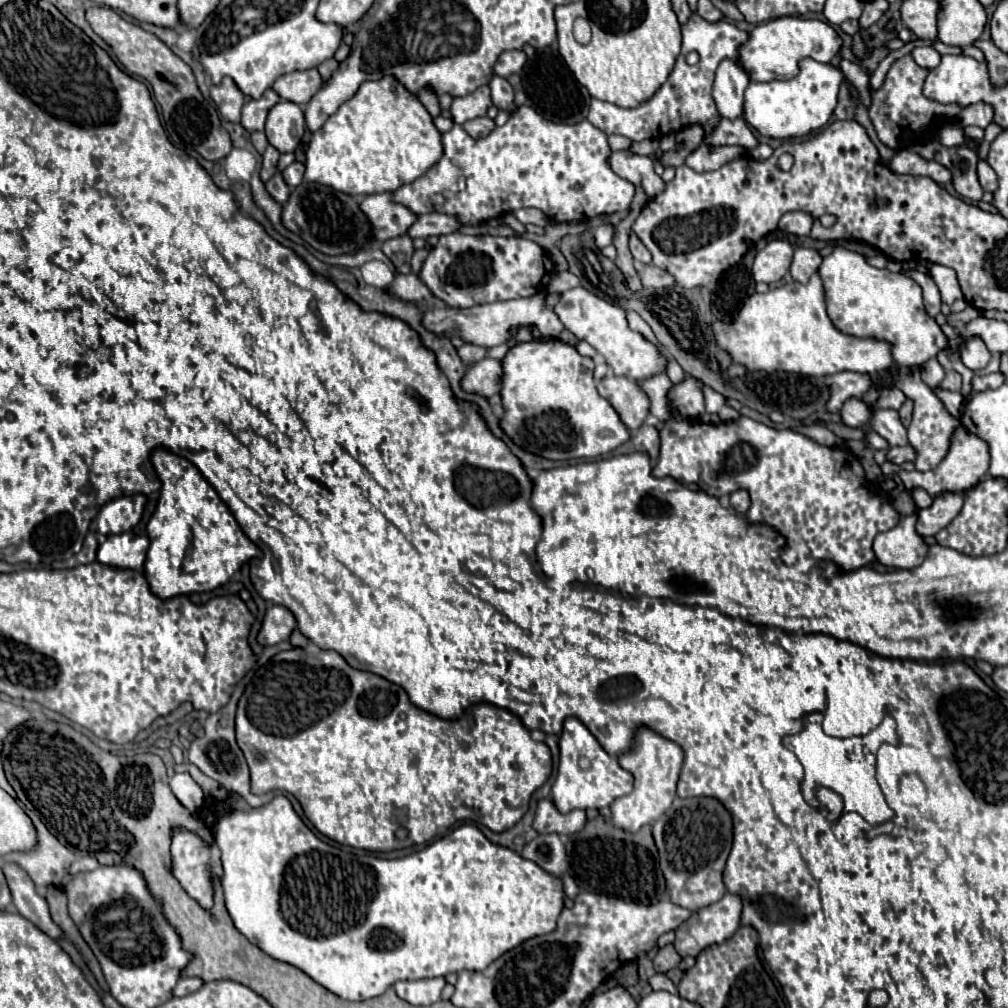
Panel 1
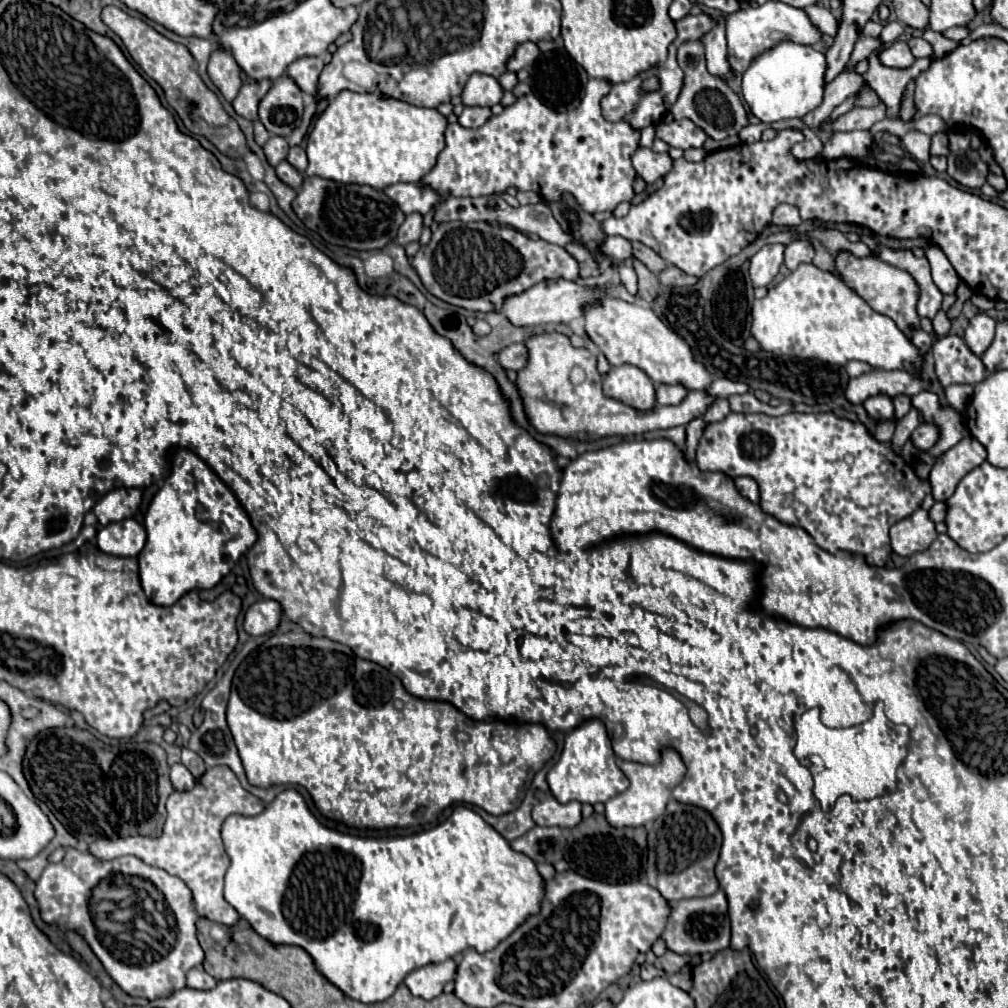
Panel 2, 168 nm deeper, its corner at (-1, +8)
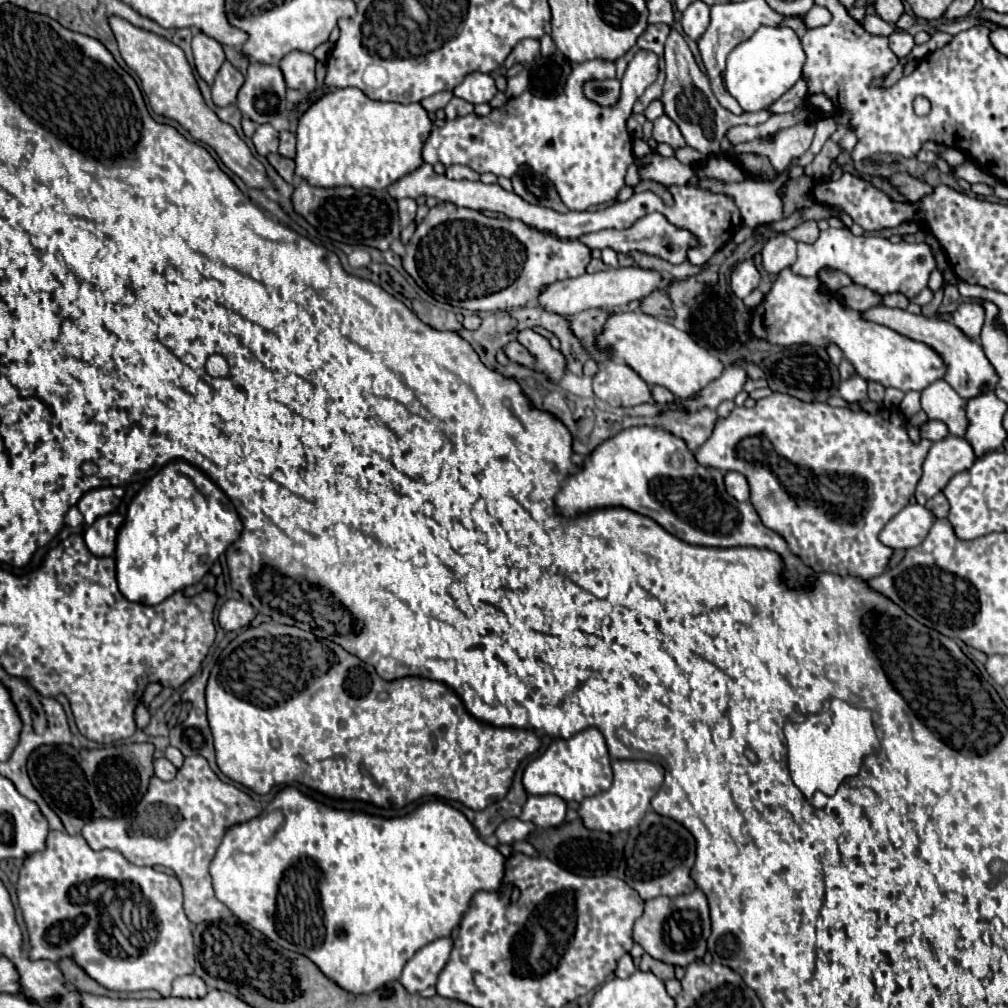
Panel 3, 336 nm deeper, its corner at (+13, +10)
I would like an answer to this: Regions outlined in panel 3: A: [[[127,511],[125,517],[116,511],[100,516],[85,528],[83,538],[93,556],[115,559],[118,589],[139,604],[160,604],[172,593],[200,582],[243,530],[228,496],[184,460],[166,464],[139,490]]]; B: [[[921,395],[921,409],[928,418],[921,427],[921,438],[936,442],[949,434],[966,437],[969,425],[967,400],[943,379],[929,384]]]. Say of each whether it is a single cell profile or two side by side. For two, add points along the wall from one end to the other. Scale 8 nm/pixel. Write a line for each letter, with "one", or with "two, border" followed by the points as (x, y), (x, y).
A: two, border (125, 517), (115, 533), (113, 556)
B: two, border (928, 419), (939, 419), (948, 428), (949, 433)

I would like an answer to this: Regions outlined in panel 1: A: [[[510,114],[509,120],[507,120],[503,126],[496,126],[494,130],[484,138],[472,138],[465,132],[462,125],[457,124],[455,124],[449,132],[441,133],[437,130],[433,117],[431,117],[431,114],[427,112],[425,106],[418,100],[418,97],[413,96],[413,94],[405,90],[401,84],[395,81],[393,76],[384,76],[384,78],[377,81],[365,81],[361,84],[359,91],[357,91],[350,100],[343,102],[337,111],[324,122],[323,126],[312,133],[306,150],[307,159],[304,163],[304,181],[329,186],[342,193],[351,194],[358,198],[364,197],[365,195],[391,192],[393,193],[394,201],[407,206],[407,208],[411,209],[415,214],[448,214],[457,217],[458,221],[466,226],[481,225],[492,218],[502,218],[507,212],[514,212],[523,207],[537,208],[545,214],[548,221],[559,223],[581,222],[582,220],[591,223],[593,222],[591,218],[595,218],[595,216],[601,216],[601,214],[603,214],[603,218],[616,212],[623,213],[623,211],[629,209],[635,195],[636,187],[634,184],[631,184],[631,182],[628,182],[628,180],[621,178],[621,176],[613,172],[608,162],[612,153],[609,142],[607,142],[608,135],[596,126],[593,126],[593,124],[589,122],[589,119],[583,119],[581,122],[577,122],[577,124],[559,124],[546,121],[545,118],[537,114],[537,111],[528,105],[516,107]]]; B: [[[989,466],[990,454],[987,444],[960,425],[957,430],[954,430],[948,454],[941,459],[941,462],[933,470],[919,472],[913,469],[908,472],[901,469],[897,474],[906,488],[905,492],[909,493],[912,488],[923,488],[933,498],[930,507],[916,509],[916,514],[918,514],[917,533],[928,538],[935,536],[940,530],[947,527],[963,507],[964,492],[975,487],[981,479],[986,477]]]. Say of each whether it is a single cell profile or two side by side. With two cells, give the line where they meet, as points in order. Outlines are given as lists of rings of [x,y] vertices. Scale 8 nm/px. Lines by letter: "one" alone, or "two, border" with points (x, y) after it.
A: two, border (442, 133), (443, 152), (441, 157), (422, 175), (410, 183), (401, 185), (393, 193)
B: two, border (963, 493), (947, 492), (938, 494), (933, 499)

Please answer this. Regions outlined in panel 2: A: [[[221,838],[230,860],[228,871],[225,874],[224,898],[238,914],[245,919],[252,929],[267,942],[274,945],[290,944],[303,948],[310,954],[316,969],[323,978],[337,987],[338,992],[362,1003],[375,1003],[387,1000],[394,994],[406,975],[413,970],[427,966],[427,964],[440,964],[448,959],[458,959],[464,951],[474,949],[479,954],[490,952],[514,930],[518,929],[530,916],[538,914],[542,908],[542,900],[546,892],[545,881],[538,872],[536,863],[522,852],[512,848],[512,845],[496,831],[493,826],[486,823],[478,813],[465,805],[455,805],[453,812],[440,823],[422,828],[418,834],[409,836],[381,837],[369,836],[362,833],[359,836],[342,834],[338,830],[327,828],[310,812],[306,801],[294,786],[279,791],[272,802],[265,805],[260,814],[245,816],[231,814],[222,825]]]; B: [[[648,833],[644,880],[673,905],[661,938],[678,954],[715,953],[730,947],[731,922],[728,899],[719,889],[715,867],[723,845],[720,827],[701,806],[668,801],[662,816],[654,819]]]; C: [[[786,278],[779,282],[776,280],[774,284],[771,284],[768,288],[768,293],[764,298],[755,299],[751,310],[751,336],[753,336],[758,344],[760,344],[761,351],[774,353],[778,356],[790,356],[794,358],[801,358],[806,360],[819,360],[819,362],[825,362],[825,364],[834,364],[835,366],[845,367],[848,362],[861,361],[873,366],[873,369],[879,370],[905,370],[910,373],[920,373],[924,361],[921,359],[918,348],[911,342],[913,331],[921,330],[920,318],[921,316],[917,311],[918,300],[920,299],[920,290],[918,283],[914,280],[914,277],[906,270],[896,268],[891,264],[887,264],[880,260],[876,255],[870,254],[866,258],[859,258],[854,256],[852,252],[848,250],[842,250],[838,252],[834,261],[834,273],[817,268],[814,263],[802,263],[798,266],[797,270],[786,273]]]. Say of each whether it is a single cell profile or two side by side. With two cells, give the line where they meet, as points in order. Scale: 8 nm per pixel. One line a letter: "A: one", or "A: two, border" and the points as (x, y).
A: one
B: two, border (719, 889), (710, 895), (688, 897), (672, 904)
C: two, border (834, 274), (875, 311), (887, 315), (910, 339)

